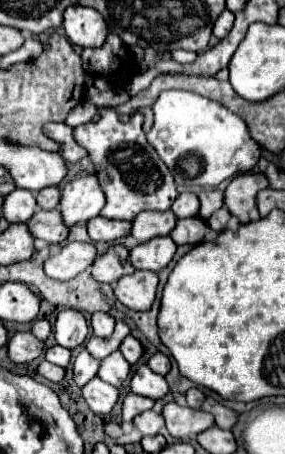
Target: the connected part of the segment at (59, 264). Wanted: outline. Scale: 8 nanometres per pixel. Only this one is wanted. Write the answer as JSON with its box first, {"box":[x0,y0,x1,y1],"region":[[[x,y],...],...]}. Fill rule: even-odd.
{"box":[44,243,96,281],"region":[[[68,243],[60,249],[60,253],[54,253],[46,263],[44,271],[52,279],[58,281],[68,281],[76,277],[78,273],[86,271],[92,267],[96,259],[96,247],[92,243]]]}

